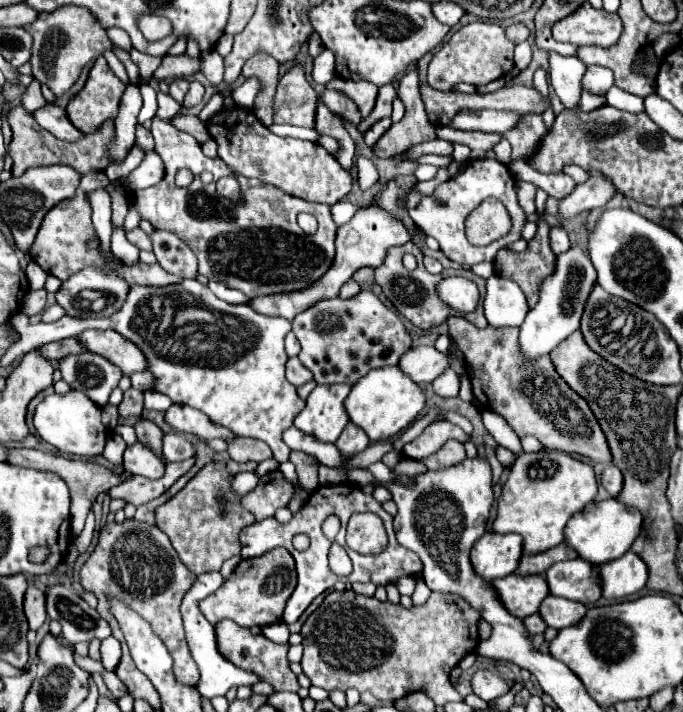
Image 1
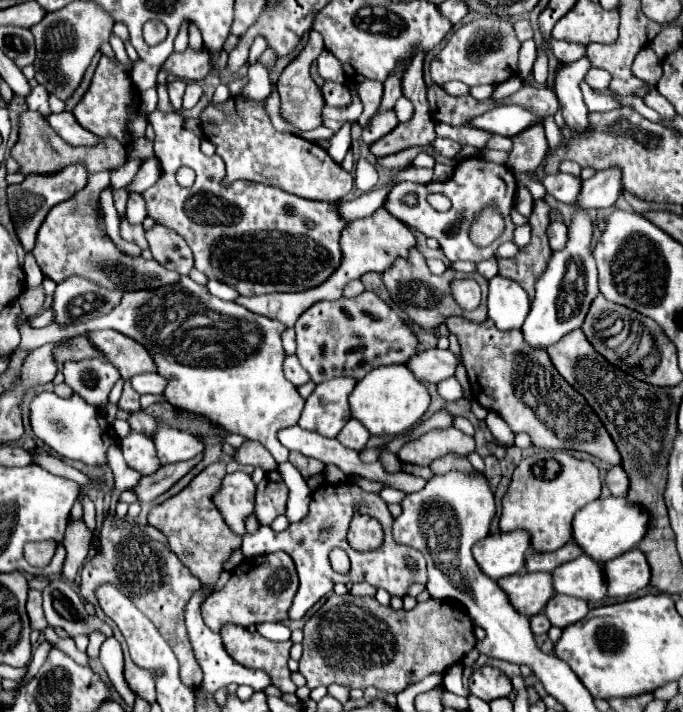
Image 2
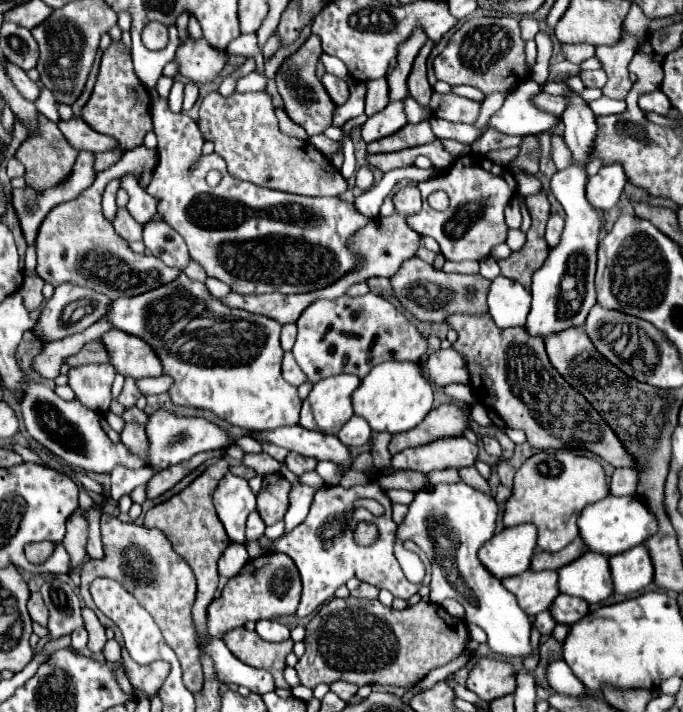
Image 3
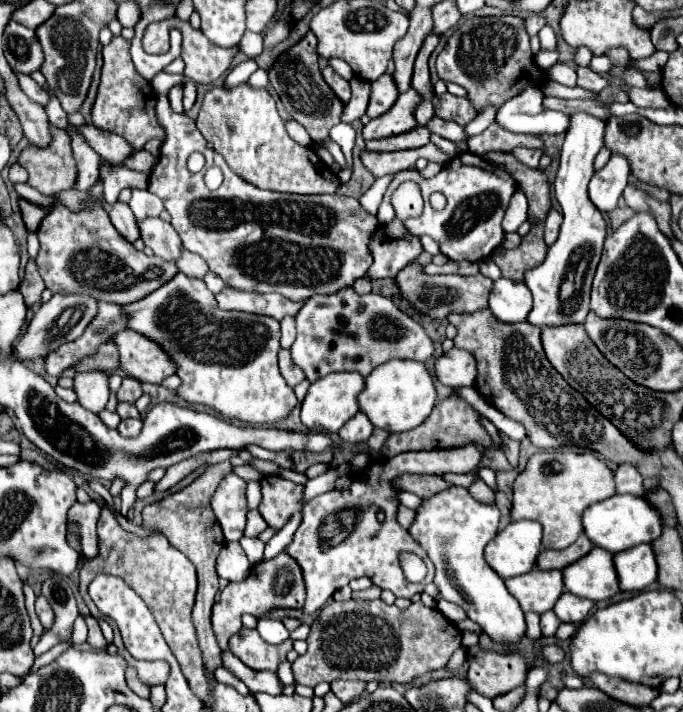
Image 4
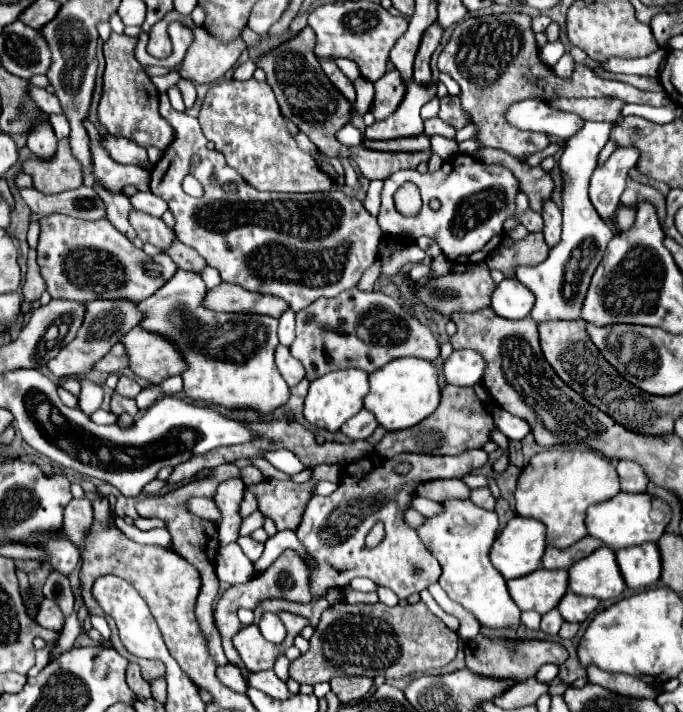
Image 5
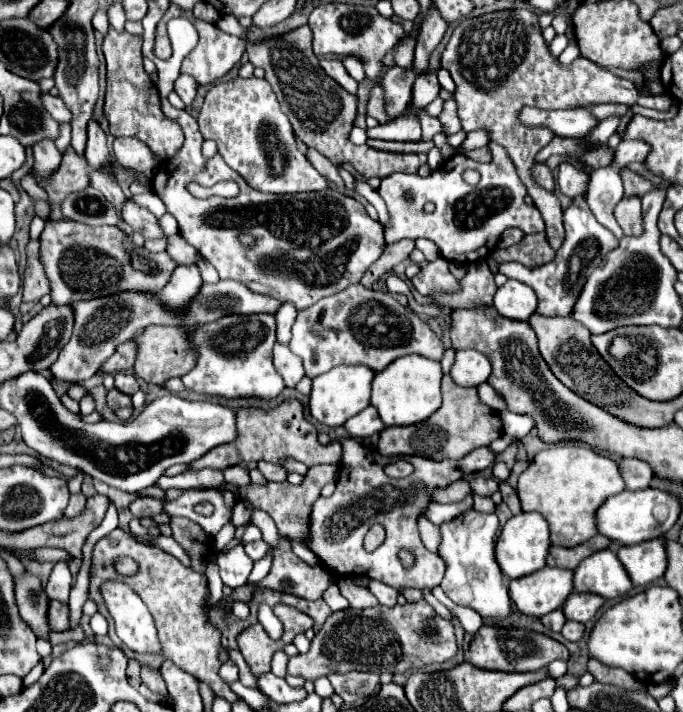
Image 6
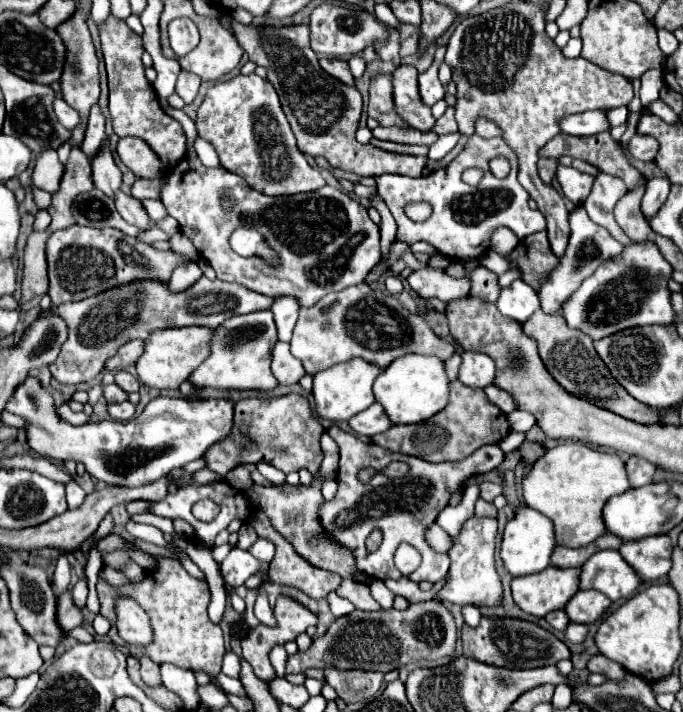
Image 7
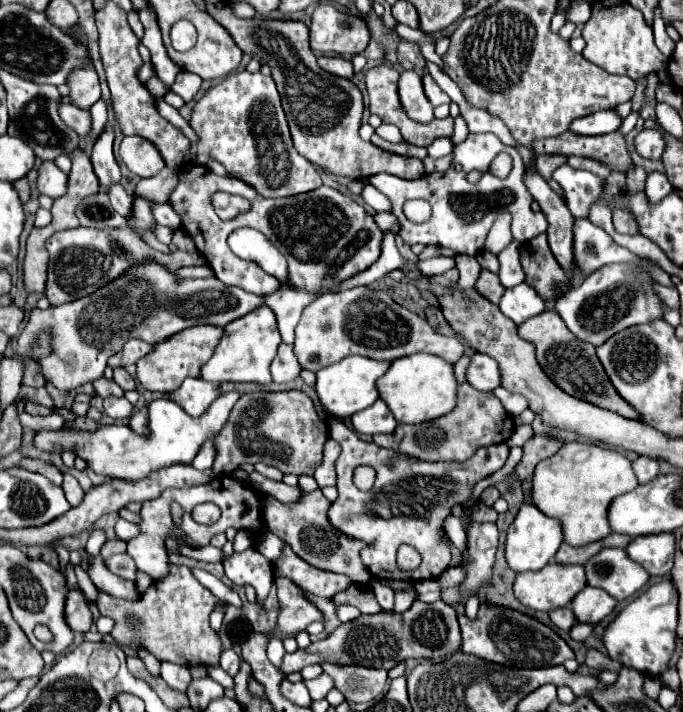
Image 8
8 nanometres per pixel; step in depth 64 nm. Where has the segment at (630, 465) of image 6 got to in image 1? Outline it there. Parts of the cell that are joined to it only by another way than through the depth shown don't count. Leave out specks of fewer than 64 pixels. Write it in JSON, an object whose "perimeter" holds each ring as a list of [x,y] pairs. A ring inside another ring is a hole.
{"perimeter":[[[610,464],[604,472],[602,472],[602,478],[600,478],[600,482],[602,482],[602,486],[608,490],[608,494],[610,496],[618,496],[620,494],[620,490],[622,490],[622,484],[624,484],[624,478],[622,478],[622,472],[614,466],[614,464]]]}

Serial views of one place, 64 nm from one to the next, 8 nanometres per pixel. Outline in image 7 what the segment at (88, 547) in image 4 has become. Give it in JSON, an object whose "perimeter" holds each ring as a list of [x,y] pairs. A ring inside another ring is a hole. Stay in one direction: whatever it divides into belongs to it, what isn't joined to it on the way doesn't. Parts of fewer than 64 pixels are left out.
{"perimeter":[[[70,480],[68,484],[66,484],[66,498],[68,498],[68,508],[70,510],[74,510],[74,508],[78,508],[82,502],[84,502],[84,490],[74,482],[74,480]]]}

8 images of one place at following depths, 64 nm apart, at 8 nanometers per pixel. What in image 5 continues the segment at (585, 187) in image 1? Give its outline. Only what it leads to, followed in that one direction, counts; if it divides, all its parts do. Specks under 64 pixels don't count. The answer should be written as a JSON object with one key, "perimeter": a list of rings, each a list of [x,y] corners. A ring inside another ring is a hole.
{"perimeter":[[[636,146],[616,148],[604,166],[598,166],[590,178],[590,202],[604,222],[612,220],[620,194],[626,186],[626,174],[636,166],[640,150]]]}

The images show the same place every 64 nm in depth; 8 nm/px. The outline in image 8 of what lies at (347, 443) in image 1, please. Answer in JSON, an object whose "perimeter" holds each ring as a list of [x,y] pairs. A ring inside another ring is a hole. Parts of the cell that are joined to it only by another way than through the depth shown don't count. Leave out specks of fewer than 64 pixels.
{"perimeter":[[[376,400],[366,410],[360,410],[352,416],[352,428],[358,434],[374,436],[374,434],[390,434],[396,428],[396,420],[388,410],[384,400]]]}

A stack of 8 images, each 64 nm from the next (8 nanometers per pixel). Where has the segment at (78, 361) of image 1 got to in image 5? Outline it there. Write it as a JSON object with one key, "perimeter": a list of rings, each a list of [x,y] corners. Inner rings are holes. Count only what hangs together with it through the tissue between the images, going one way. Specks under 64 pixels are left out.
{"perimeter":[[[88,378],[80,380],[80,384],[82,384],[82,392],[80,392],[78,406],[80,406],[80,410],[82,410],[84,414],[92,414],[92,412],[98,410],[100,404],[102,404],[102,398],[104,398],[102,386],[90,382]]]}

